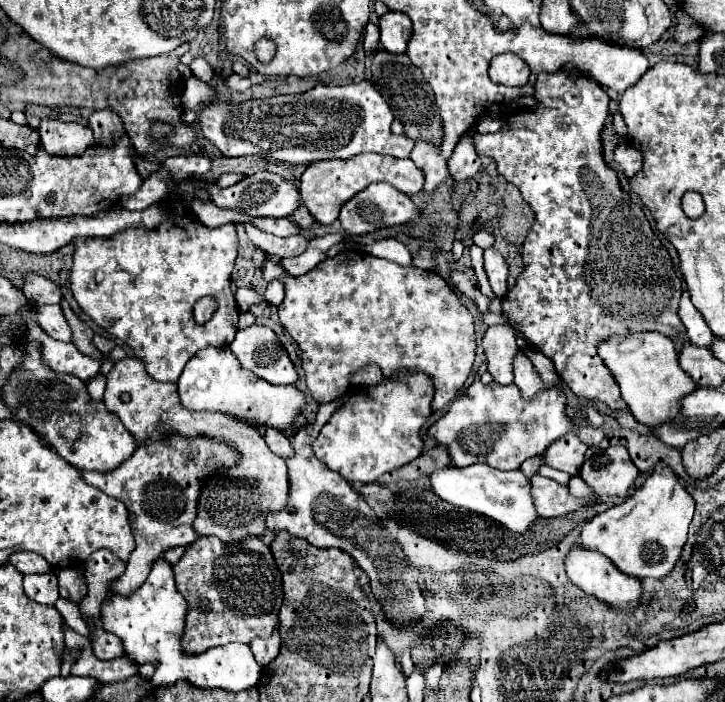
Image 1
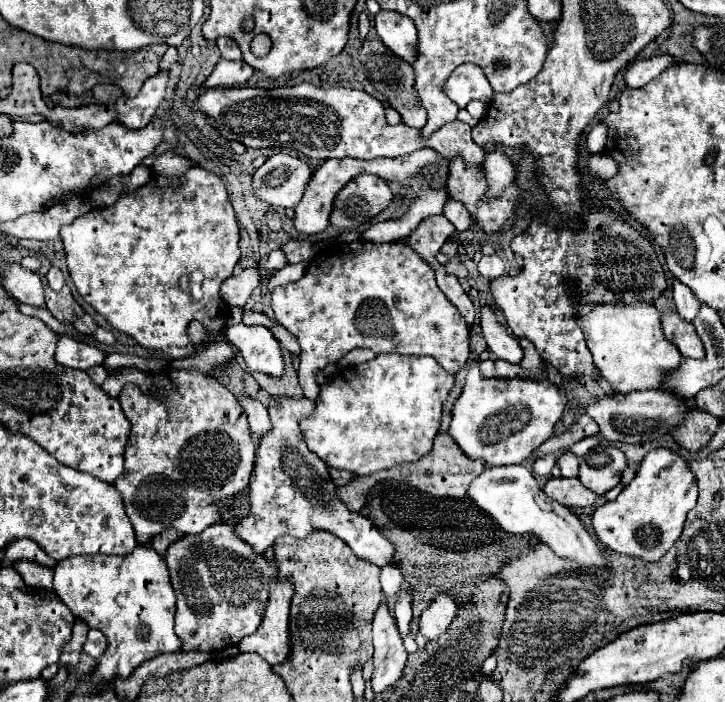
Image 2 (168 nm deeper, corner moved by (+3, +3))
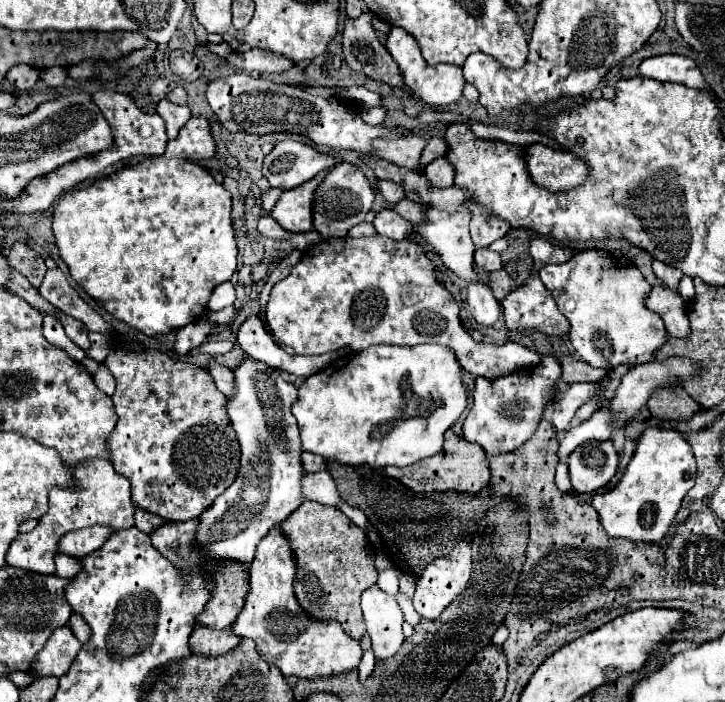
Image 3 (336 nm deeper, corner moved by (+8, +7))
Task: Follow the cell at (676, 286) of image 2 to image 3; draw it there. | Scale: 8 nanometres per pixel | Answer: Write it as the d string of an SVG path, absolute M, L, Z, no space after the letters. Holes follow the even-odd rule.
M654 260L654 264L652 264L652 268L654 268L654 274L670 288L670 290L674 290L674 292L678 292L678 286L680 286L680 280L682 280L682 272L680 270L676 270L676 268L672 268L672 266L668 266L668 264L660 264L658 260Z

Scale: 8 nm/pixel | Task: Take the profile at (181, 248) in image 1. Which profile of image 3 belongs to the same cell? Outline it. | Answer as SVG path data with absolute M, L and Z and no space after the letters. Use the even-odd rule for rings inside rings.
M194 116L190 118L176 140L168 140L168 146L166 146L166 152L162 156L156 156L156 158L148 158L148 160L142 160L130 168L124 168L112 176L106 176L102 180L98 180L96 184L88 186L88 188L80 188L80 190L74 190L74 192L68 192L68 196L62 196L56 206L54 206L54 224L52 224L52 230L54 230L54 236L56 236L56 246L60 250L60 256L62 260L68 264L68 270L72 274L72 278L84 288L86 294L90 294L98 304L104 306L104 310L108 310L116 320L120 322L126 322L128 326L136 328L138 332L146 334L146 336L156 336L156 334L170 334L172 330L178 330L180 326L186 326L190 322L196 322L198 318L204 318L206 316L206 306L208 306L208 300L214 292L214 288L226 280L232 278L232 274L236 272L236 256L238 256L238 248L236 248L236 238L234 238L234 228L232 228L232 218L230 218L230 192L218 184L206 168L198 166L196 160L202 160L202 158L212 158L216 154L214 150L214 138L210 134L210 126L204 118L200 116Z

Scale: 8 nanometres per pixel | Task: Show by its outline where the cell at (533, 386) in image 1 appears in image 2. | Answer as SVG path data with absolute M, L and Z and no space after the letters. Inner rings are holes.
M489 304L481 306L481 330L487 340L489 350L511 364L519 364L523 358L523 350L513 334L507 332L507 328L499 322L495 310Z

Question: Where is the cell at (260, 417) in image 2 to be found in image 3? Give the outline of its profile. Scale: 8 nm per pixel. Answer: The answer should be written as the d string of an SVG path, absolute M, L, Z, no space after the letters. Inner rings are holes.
M210 362L210 374L216 382L216 388L226 396L230 398L234 392L236 392L236 382L234 382L234 374L232 370L228 370L226 366L218 364L218 362Z

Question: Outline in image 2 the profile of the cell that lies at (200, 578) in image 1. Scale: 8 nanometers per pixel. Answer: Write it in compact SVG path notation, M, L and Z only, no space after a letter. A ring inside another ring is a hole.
M211 524L205 532L181 536L165 554L173 590L177 594L175 634L183 640L185 652L221 652L247 634L253 634L265 614L269 582L275 566L255 554L249 544L233 534L233 524Z

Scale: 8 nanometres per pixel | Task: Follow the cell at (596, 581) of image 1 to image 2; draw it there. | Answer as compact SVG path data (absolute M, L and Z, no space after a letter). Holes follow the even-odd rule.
M525 466L487 468L481 476L477 476L471 482L469 498L475 500L477 506L483 508L489 516L493 516L499 522L499 526L509 534L527 534L529 532L539 542L547 544L557 556L573 558L583 568L587 568L587 566L603 568L609 564L605 560L605 556L601 554L599 546L595 544L593 536L585 530L581 520L577 518L577 514L571 512L567 506L557 504L555 500L549 500Z

